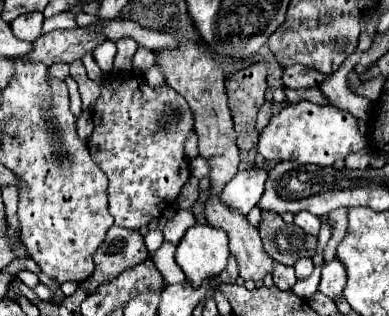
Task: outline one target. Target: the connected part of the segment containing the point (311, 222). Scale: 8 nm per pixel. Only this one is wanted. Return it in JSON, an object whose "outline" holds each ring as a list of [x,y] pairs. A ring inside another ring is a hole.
{"outline":[[[299,212],[299,214],[295,216],[295,224],[297,224],[299,228],[303,228],[305,232],[317,236],[317,234],[319,234],[319,228],[321,228],[321,218],[317,218],[317,216],[309,214],[309,212]]]}

